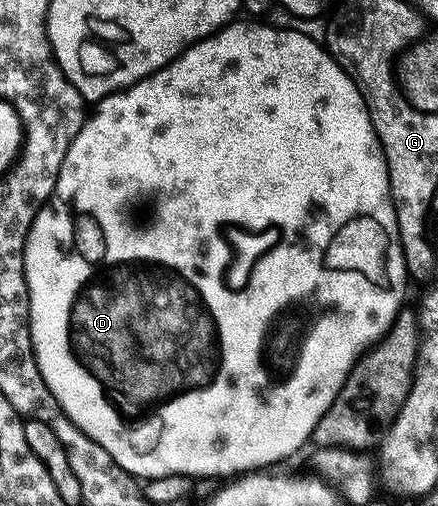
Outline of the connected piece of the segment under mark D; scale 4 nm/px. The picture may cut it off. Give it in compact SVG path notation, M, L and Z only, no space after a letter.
M234 19L229 24L212 33L210 37L196 41L190 49L184 49L169 65L163 66L149 77L143 78L130 85L128 89L122 89L119 93L112 93L110 97L102 97L96 102L97 109L86 116L81 125L81 130L75 135L75 139L69 145L67 155L61 164L61 170L57 176L57 182L53 188L53 195L48 202L37 210L35 219L29 228L29 234L25 240L25 282L29 292L29 334L33 344L33 354L37 360L39 371L43 375L43 383L55 395L59 407L123 471L133 474L137 479L162 477L163 475L175 475L181 473L184 477L200 479L200 477L225 477L230 475L244 475L250 471L261 471L266 467L273 467L276 461L297 453L306 444L310 444L313 428L323 419L327 407L331 407L333 400L339 395L339 391L345 385L349 372L370 347L377 344L385 332L393 325L393 320L403 308L401 300L405 297L405 277L407 270L401 240L399 239L399 227L395 219L393 201L389 198L389 172L383 155L383 147L373 130L373 124L369 118L367 107L363 103L363 95L359 95L359 87L339 67L339 63L325 48L324 44L313 42L305 34L297 30L277 29L275 26L262 23L257 19Z

